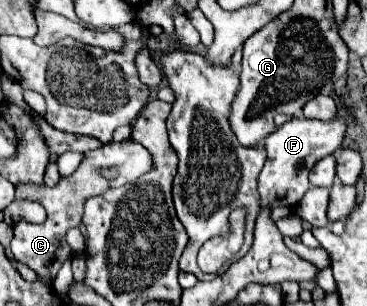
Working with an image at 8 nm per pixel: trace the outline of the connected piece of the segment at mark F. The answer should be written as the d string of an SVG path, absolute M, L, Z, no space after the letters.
M293 117L285 125L281 125L273 135L265 139L267 161L259 175L259 193L261 193L261 207L277 207L289 193L289 201L301 201L301 197L309 189L309 169L317 163L323 155L335 153L345 137L347 119L335 117L329 121L319 119L297 119Z

